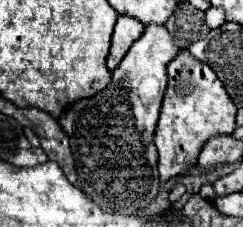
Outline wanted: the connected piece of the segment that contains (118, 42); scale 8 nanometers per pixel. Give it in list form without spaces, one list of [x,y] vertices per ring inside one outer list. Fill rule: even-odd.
[[[119,16],[115,30],[113,30],[113,38],[111,38],[111,50],[107,56],[107,68],[113,72],[119,64],[119,60],[129,52],[131,44],[135,40],[141,38],[141,32],[145,30],[145,26],[129,16]]]

